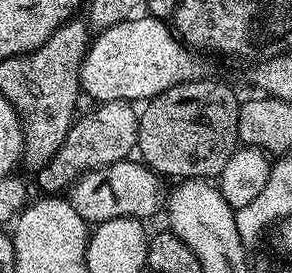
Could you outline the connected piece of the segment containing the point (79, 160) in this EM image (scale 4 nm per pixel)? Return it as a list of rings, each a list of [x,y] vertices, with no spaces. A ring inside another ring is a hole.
[[[103,102],[93,108],[95,110],[91,114],[86,114],[83,118],[81,115],[75,121],[60,152],[56,152],[54,159],[37,175],[39,184],[46,189],[44,191],[65,191],[75,179],[87,171],[127,161],[135,153],[138,145],[139,111],[129,102]]]

